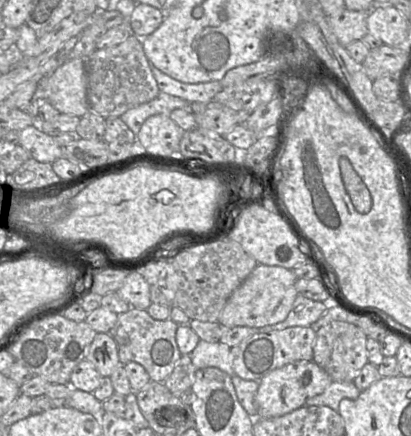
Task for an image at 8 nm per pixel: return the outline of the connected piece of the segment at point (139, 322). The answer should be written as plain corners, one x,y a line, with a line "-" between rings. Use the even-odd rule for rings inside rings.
130,308
125,313
118,314
117,321
109,334
114,338
121,364
136,362
142,365
151,381
164,382
172,373
176,363
182,356
177,342
178,324
170,318
166,320
153,319
147,310

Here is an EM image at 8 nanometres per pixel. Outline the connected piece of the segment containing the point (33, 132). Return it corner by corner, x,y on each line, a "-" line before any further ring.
39,125
28,126
18,132
18,144
30,152
31,157
41,163
53,163
63,157
63,149
54,137
42,132

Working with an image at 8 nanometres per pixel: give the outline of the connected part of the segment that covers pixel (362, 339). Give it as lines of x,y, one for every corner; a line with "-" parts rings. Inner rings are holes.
332,321
316,330
313,361
327,372
333,381
352,382
368,362
367,339
367,335
357,325
346,321

